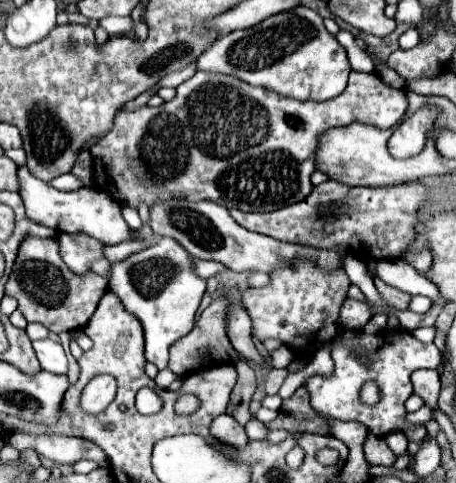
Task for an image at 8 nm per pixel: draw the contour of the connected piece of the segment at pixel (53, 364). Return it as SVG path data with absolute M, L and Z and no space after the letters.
M44 339L44 341L32 341L32 347L36 351L36 357L38 357L42 369L46 369L50 373L58 373L58 375L68 373L68 359L66 359L66 353L60 343L56 343L52 339Z

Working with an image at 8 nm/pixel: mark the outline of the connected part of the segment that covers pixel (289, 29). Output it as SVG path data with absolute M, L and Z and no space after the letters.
M302 5L294 11L286 11L286 15L274 15L274 19L266 19L266 23L258 23L258 27L252 27L250 31L232 31L228 35L218 37L216 43L198 59L196 71L232 75L248 85L264 87L298 101L328 101L338 97L346 89L346 81L352 67L346 49L336 41L334 35L326 31L322 17Z

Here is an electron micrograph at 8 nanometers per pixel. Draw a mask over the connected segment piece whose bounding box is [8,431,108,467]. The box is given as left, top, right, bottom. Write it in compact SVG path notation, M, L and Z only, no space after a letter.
M14 433L8 443L12 443L14 447L18 447L18 451L32 447L38 451L38 455L44 455L48 459L52 459L54 463L76 463L80 459L92 459L96 461L100 467L108 465L106 453L94 445L94 443L86 443L80 437L66 437L66 435L32 435L32 433Z

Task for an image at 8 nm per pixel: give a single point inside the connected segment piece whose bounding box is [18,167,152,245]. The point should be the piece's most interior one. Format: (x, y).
(87, 210)

